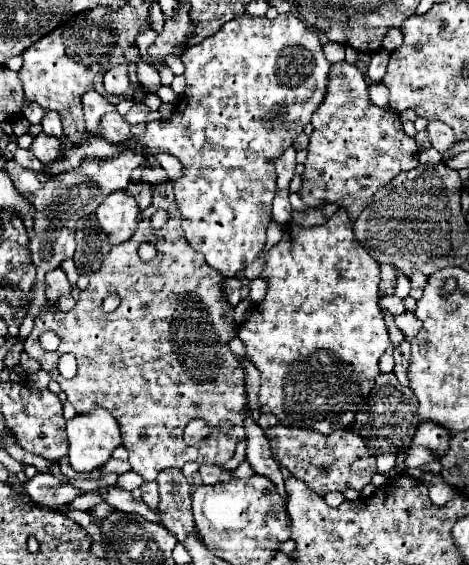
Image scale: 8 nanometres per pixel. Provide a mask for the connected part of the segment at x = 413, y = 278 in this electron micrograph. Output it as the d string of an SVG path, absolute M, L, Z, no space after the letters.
M414 271L408 279L410 279L410 287L412 287L412 289L410 289L410 297L420 299L420 297L422 297L422 289L424 289L424 285L426 285L426 281L428 281L426 275L420 273L420 271L418 271L418 273Z

